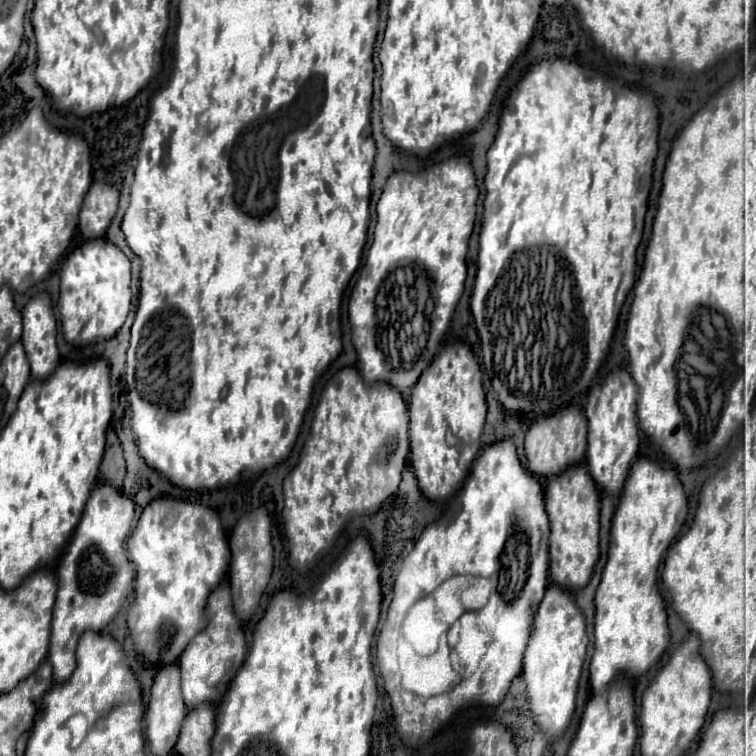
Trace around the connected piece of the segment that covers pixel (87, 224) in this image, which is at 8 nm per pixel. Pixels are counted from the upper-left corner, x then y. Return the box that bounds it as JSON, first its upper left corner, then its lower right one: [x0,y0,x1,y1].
[80,185,118,239]

